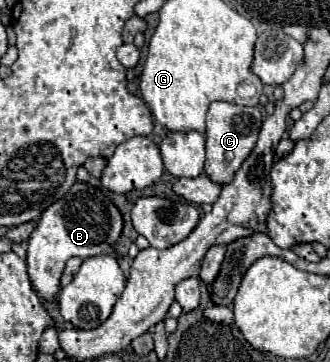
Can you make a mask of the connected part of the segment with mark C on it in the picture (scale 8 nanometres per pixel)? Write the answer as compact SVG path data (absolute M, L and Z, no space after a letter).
M213 101L207 111L207 131L205 131L205 141L207 141L207 161L205 161L205 173L225 185L233 179L235 171L241 167L241 163L247 159L251 149L257 143L257 133L261 129L263 115L259 107L243 107L243 105L233 105L225 101Z

